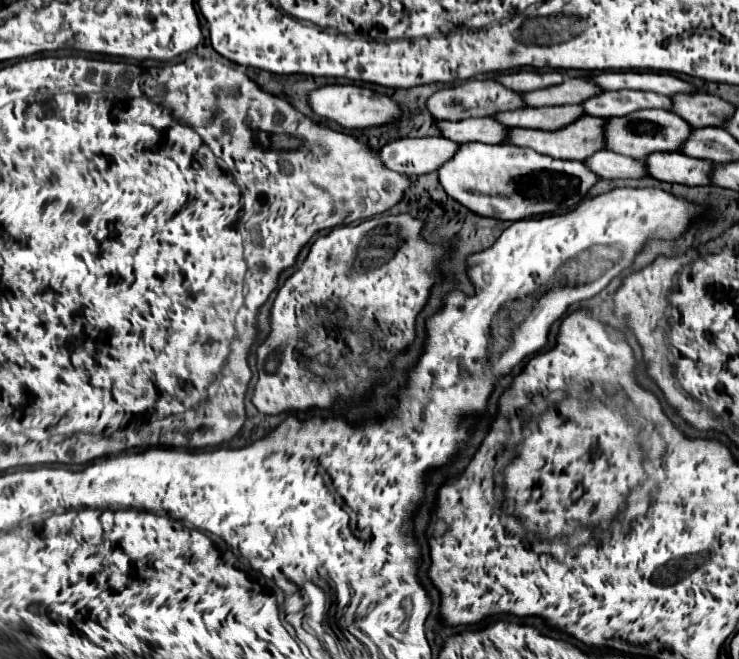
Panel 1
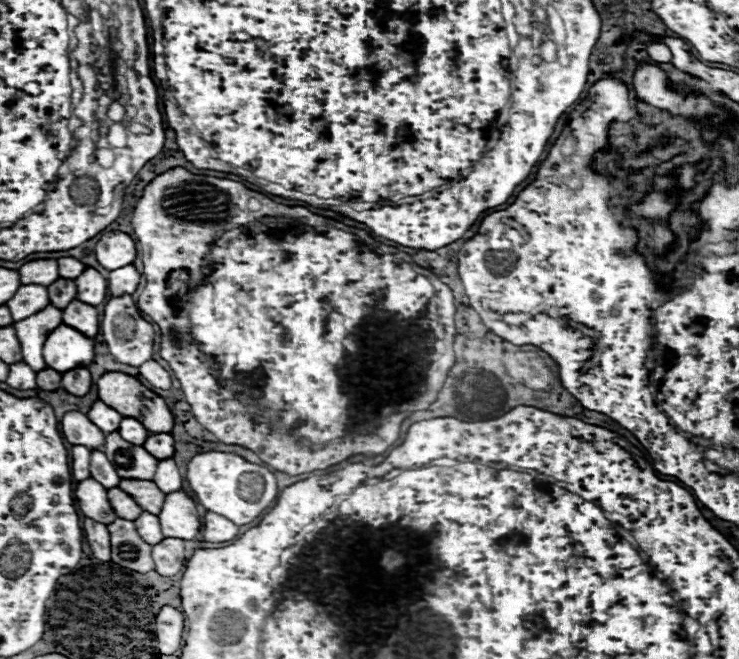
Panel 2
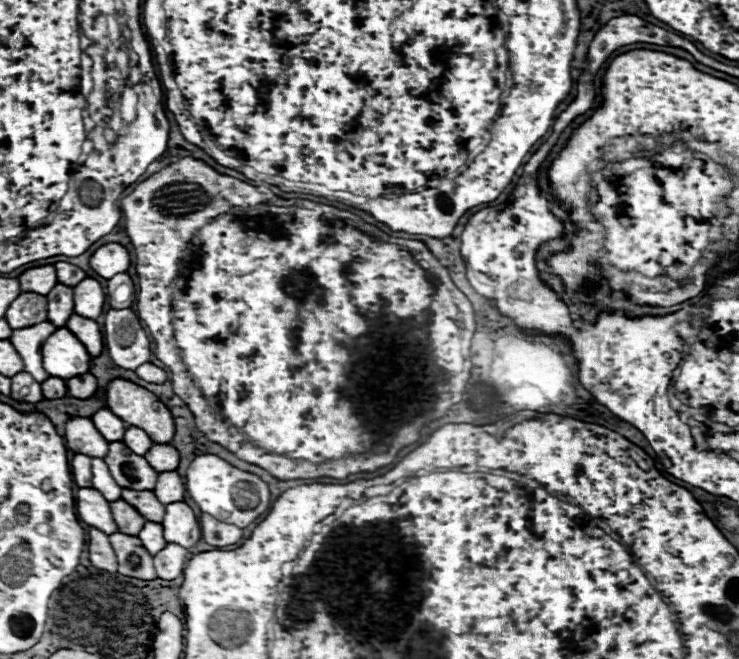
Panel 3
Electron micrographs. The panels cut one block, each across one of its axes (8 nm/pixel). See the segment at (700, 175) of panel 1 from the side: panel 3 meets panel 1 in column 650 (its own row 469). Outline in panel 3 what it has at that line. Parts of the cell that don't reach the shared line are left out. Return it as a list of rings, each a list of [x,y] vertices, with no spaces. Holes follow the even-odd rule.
[[[154,444],[146,456],[148,464],[160,474],[160,472],[172,472],[178,468],[180,464],[180,456],[178,456],[178,450],[170,444]]]

